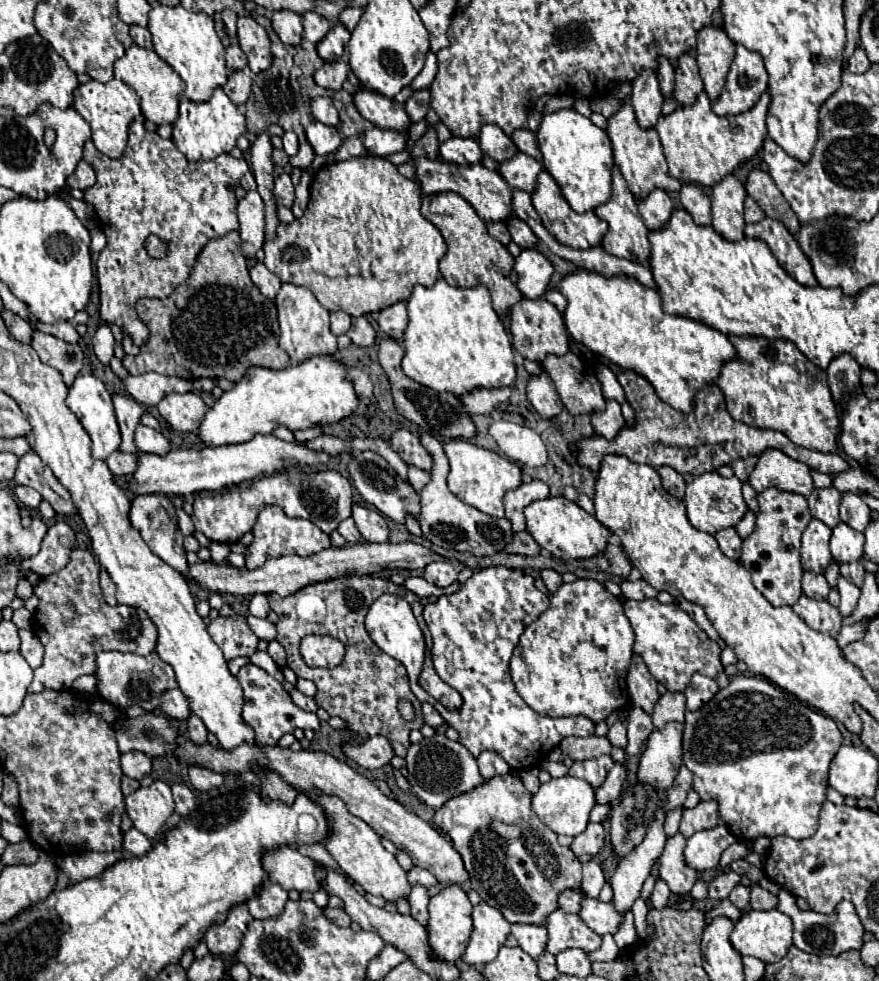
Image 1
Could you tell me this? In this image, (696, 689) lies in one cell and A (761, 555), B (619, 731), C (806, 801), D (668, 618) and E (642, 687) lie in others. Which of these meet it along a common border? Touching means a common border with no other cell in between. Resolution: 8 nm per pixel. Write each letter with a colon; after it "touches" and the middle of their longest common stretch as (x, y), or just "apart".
A: apart
B: apart
C: touches (705, 704)
D: touches (698, 673)
E: apart

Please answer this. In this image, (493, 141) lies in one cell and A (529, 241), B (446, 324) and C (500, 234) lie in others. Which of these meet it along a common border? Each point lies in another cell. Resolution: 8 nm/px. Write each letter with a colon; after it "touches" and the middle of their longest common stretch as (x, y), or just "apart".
A: apart
B: apart
C: apart

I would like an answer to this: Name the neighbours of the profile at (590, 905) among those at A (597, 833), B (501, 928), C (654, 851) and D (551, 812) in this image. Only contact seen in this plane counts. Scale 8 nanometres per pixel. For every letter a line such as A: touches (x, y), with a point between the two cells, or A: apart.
A: apart
B: apart
C: touches (616, 909)
D: apart

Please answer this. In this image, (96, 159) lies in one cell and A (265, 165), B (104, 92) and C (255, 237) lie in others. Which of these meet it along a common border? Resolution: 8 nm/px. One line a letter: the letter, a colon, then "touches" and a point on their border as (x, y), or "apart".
A: touches (248, 164)
B: touches (126, 142)
C: touches (237, 216)

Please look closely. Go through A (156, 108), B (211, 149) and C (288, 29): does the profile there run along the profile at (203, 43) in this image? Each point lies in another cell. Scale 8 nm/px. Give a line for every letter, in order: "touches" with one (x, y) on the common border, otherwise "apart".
A: touches (172, 68)
B: touches (202, 101)
C: apart

